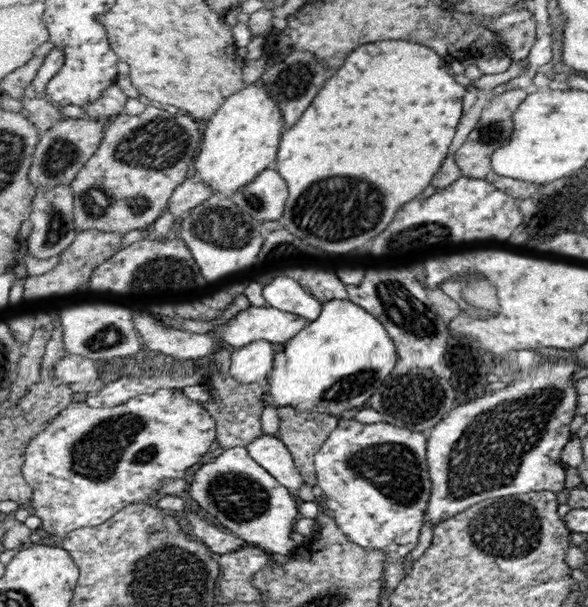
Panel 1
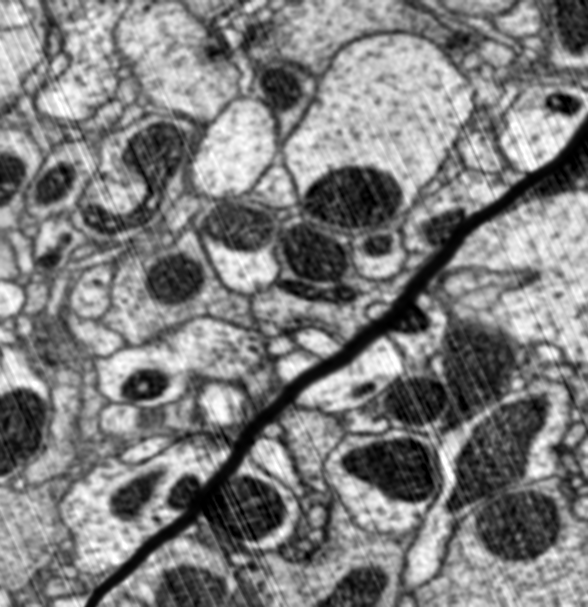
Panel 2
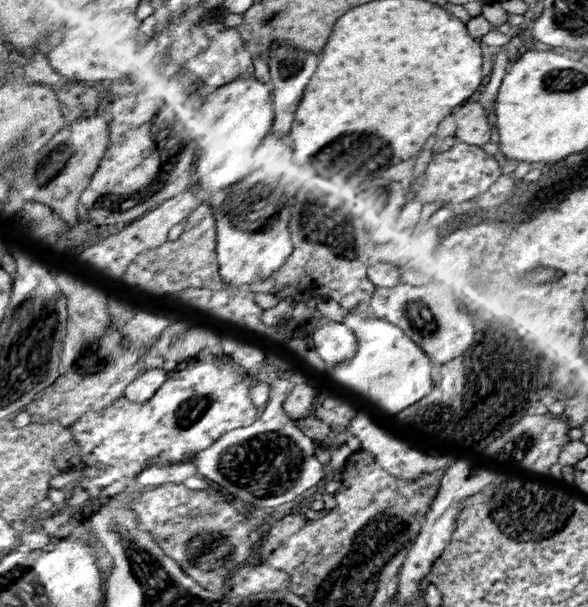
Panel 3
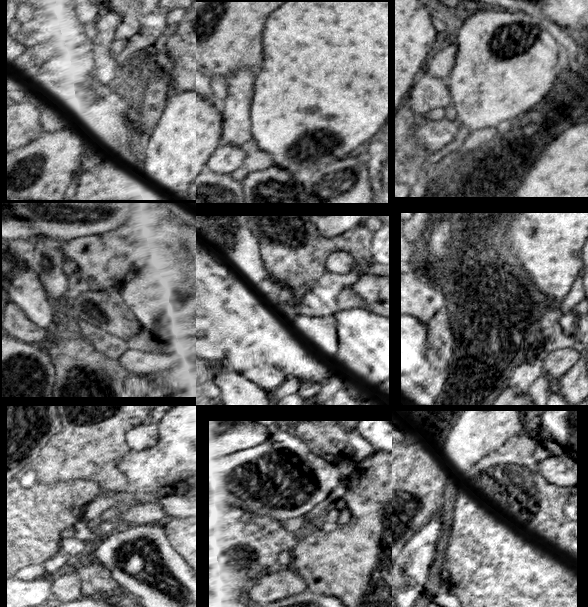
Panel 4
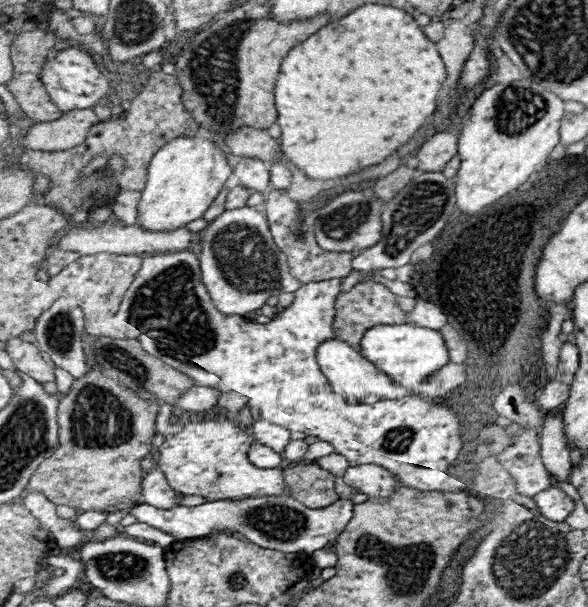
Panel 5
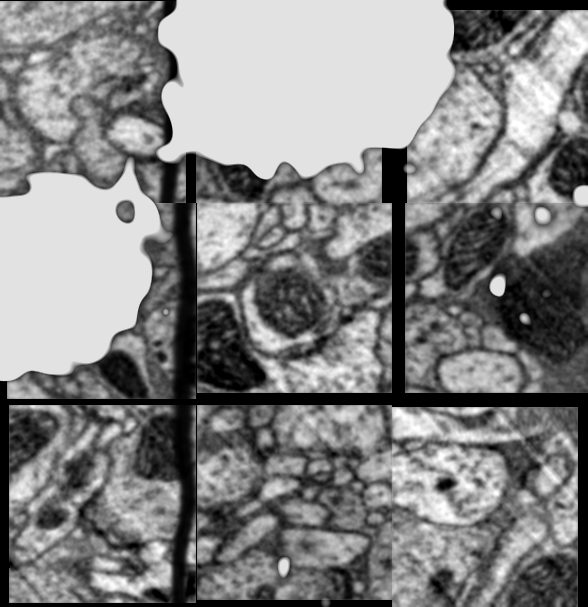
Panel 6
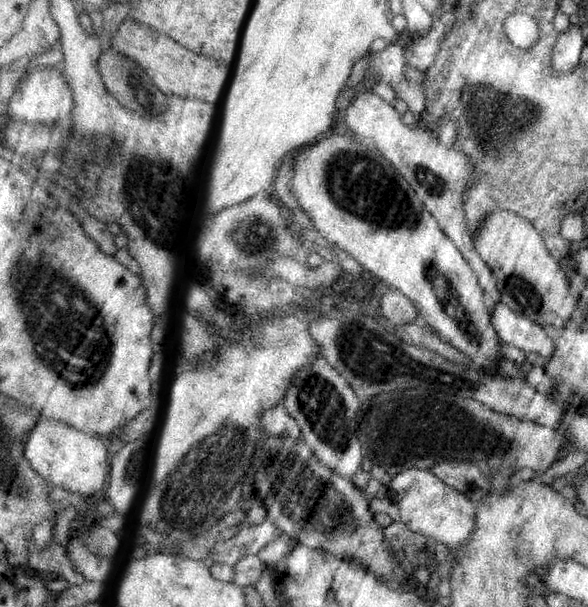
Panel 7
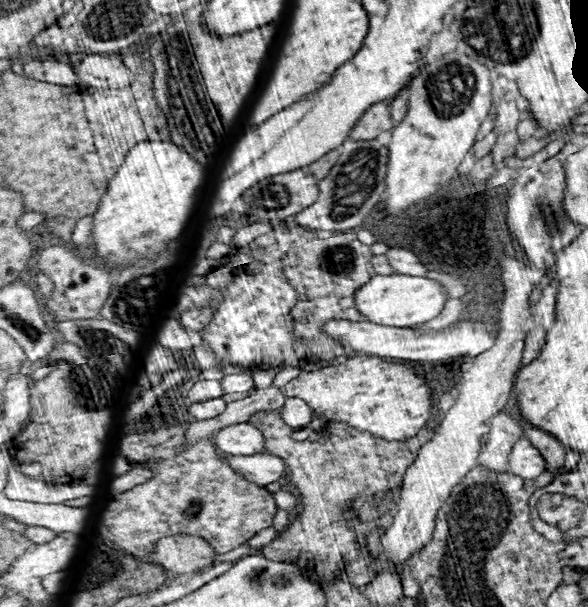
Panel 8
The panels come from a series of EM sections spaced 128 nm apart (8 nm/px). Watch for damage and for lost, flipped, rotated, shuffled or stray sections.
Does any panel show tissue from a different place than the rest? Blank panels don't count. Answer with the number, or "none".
7

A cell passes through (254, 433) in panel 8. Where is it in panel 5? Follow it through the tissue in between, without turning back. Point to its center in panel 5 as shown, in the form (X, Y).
(211, 459)

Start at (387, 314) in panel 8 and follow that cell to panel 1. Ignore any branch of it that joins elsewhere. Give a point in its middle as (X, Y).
(342, 358)

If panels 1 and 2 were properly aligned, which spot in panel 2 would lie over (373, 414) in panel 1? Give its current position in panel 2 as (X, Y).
(378, 420)

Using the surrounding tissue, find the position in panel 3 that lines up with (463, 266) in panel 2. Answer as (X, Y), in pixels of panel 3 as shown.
(476, 266)

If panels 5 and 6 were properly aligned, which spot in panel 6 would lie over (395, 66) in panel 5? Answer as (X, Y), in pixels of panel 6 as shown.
(454, 117)

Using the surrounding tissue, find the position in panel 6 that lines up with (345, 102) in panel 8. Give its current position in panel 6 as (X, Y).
(474, 192)

